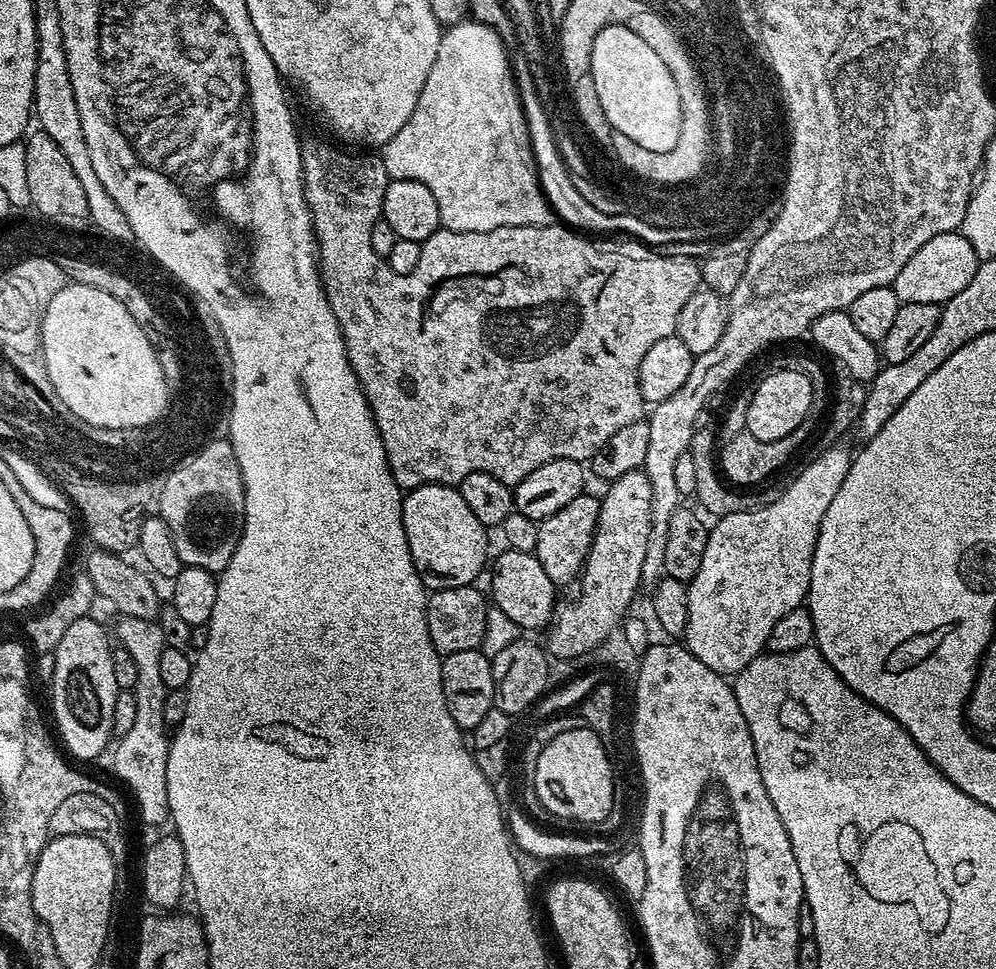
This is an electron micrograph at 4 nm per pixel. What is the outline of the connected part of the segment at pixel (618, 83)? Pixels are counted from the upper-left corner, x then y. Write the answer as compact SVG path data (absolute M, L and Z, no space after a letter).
M612 24L594 38L590 75L613 128L646 150L674 149L682 130L684 112L678 87L666 63L627 24Z

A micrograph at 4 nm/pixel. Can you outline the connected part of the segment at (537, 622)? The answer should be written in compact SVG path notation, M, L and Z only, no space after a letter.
M512 548L504 550L504 553L495 560L496 557L490 564L490 572L492 568L490 600L494 607L502 610L502 614L506 614L506 618L510 618L510 622L514 622L517 629L547 629L558 603L556 597L558 588L552 583L550 574L542 570L542 562L538 562L538 558L531 552L520 553Z

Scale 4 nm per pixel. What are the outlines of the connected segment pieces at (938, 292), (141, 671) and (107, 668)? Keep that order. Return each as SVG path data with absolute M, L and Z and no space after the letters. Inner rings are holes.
M957 230L938 234L930 238L930 242L926 242L926 246L922 246L922 250L918 250L918 254L914 254L910 262L906 262L906 266L902 266L894 285L896 296L901 304L930 302L942 306L947 300L954 298L954 294L958 294L958 290L962 290L966 282L970 282L970 278L974 278L977 267L976 251L963 232Z
M133 616L123 617L116 628L119 647L130 650L138 666L138 682L134 689L138 698L138 719L125 736L115 741L116 753L112 768L116 776L132 791L140 816L148 824L160 824L169 819L168 791L166 790L166 762L170 743L170 727L166 718L166 700L169 688L162 682L160 672L162 650L166 647L162 630L156 620L143 620Z
M89 618L74 622L74 626L70 626L70 630L66 630L66 634L62 634L62 642L58 642L58 646L54 653L54 674L50 681L50 687L52 687L52 712L56 715L57 729L55 728L55 731L58 733L58 736L58 731L60 731L60 736L64 739L65 746L80 760L92 760L95 756L102 755L104 747L108 744L108 740L110 744L110 741L113 739L112 723L114 722L114 698L116 697L118 689L114 682L114 662L112 661L113 645L111 643L108 644L108 636L104 631L106 631L105 625L99 624L98 621Z

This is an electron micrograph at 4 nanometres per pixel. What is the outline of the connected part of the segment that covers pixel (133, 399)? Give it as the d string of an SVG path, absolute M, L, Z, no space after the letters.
M68 282L54 295L40 326L45 366L54 390L62 398L67 411L74 413L82 422L96 427L147 428L155 425L155 420L169 411L160 400L164 380L158 379L158 369L148 358L147 341L143 329L122 302L104 292L103 288L93 288L91 284L83 282Z

